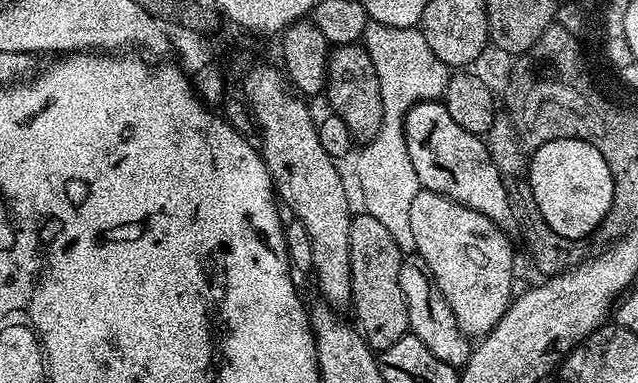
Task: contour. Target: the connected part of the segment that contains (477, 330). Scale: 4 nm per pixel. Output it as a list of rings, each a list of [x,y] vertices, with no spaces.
[[[421,189],[419,196],[415,196],[415,201],[411,203],[411,232],[415,232],[416,253],[427,260],[433,283],[447,300],[447,304],[451,304],[451,312],[455,312],[461,333],[470,340],[480,340],[493,331],[515,297],[513,246],[501,230],[504,229],[487,216],[430,190]]]

